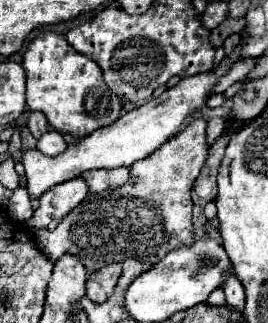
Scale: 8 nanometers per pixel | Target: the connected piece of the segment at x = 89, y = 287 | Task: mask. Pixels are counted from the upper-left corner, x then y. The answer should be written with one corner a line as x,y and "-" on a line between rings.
110,264
110,266
94,272
90,276
90,280
86,282
86,296
96,304
106,302
112,296
120,274
122,274
122,264

